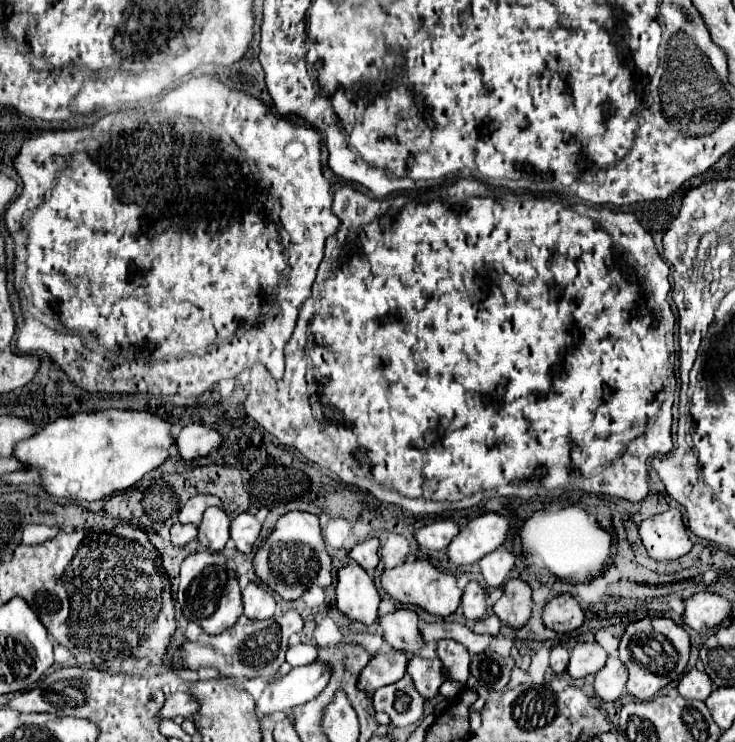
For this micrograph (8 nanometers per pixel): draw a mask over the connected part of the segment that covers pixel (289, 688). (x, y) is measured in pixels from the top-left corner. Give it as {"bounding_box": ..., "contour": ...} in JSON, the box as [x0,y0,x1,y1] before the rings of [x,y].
{"bounding_box":[256,663,330,715],"contour":[[[322,663],[294,667],[286,677],[264,689],[262,697],[256,701],[256,711],[262,715],[288,713],[288,709],[314,699],[328,683],[328,677],[330,669]]]}

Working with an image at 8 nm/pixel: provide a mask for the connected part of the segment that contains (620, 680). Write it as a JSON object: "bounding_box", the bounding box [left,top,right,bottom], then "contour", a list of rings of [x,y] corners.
{"bounding_box":[594,657,628,701],"contour":[[[608,657],[606,665],[596,673],[594,689],[604,701],[616,701],[628,681],[628,669],[618,657]]]}

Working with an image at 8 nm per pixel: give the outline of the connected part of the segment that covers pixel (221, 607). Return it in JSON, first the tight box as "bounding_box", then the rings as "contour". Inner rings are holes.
{"bounding_box":[178,551,242,635],"contour":[[[202,551],[202,553],[192,553],[184,559],[180,567],[178,603],[184,617],[188,621],[198,623],[204,629],[204,633],[210,635],[218,635],[238,621],[238,617],[242,615],[242,595],[236,573],[226,565],[222,553]]]}

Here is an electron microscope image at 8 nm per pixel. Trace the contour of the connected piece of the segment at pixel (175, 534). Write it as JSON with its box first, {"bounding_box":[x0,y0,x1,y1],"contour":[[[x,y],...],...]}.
{"bounding_box":[170,523,198,547],"contour":[[[176,523],[176,525],[172,525],[170,535],[172,535],[172,545],[182,547],[182,545],[186,545],[188,541],[196,539],[198,529],[196,529],[196,525],[180,525],[180,523]]]}

